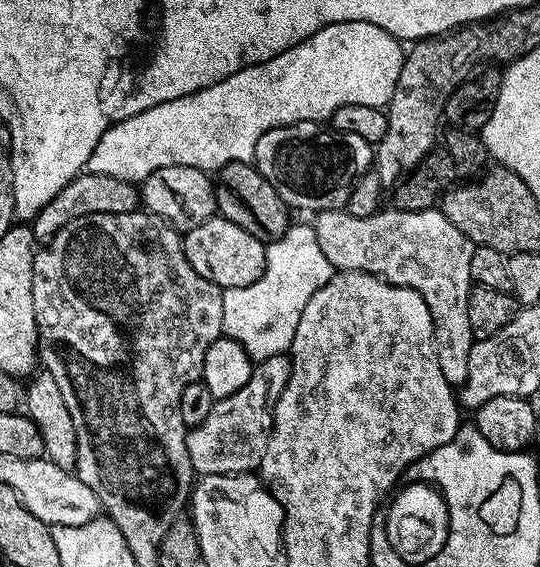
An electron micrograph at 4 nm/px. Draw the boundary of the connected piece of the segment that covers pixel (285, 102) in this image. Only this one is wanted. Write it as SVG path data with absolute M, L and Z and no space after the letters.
M368 21L327 23L324 29L312 33L310 39L297 43L292 49L288 49L268 61L240 69L236 73L232 73L232 77L224 77L224 81L216 81L216 85L205 87L191 95L176 97L172 101L164 101L160 105L152 105L152 109L144 109L144 113L136 113L124 121L114 123L102 134L100 141L96 141L96 149L92 149L92 157L88 157L85 170L92 173L104 173L104 177L120 177L120 181L128 181L129 183L140 185L149 175L156 173L156 169L164 169L168 165L188 165L207 173L217 173L230 162L253 164L254 154L256 153L256 141L260 141L260 137L264 137L264 133L268 133L268 129L292 125L300 121L308 121L309 123L326 121L329 120L332 113L336 113L336 109L340 105L368 105L369 107L385 108L396 89L396 81L400 81L400 69L402 68L403 58L403 44L395 39L394 36L389 35L384 29L380 29L380 25L372 25Z

